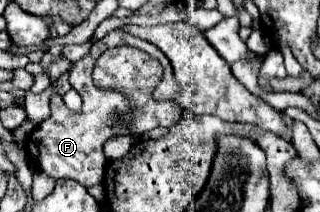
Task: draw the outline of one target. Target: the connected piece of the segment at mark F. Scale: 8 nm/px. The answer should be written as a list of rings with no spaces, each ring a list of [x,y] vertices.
[[[117,28],[113,32],[109,32],[103,40],[97,40],[91,48],[91,52],[81,58],[79,62],[75,62],[71,66],[71,76],[69,76],[69,82],[71,86],[81,94],[81,100],[83,100],[83,106],[81,106],[81,112],[71,112],[58,94],[52,95],[50,100],[51,115],[45,122],[41,122],[33,132],[31,132],[31,138],[27,142],[27,150],[31,148],[31,158],[33,162],[39,166],[39,170],[43,174],[47,174],[49,178],[53,180],[59,180],[59,178],[71,178],[71,180],[77,180],[79,184],[83,184],[85,188],[91,188],[95,184],[101,184],[103,180],[103,170],[105,170],[105,154],[103,154],[103,144],[109,136],[119,136],[119,134],[131,134],[129,128],[123,128],[123,114],[129,110],[129,102],[125,100],[123,94],[119,92],[113,92],[113,90],[99,90],[95,88],[93,84],[93,78],[91,78],[91,72],[93,72],[93,66],[97,62],[97,56],[101,52],[105,52],[107,48],[113,48],[113,46],[139,46],[139,50],[147,52],[150,56],[153,56],[155,60],[159,60],[163,72],[163,79],[159,85],[152,92],[152,96],[155,100],[169,100],[173,94],[175,94],[175,78],[173,78],[173,70],[171,70],[171,64],[167,60],[167,56],[157,48],[153,46],[151,42],[147,40],[141,40],[129,32],[125,32],[123,28]]]

